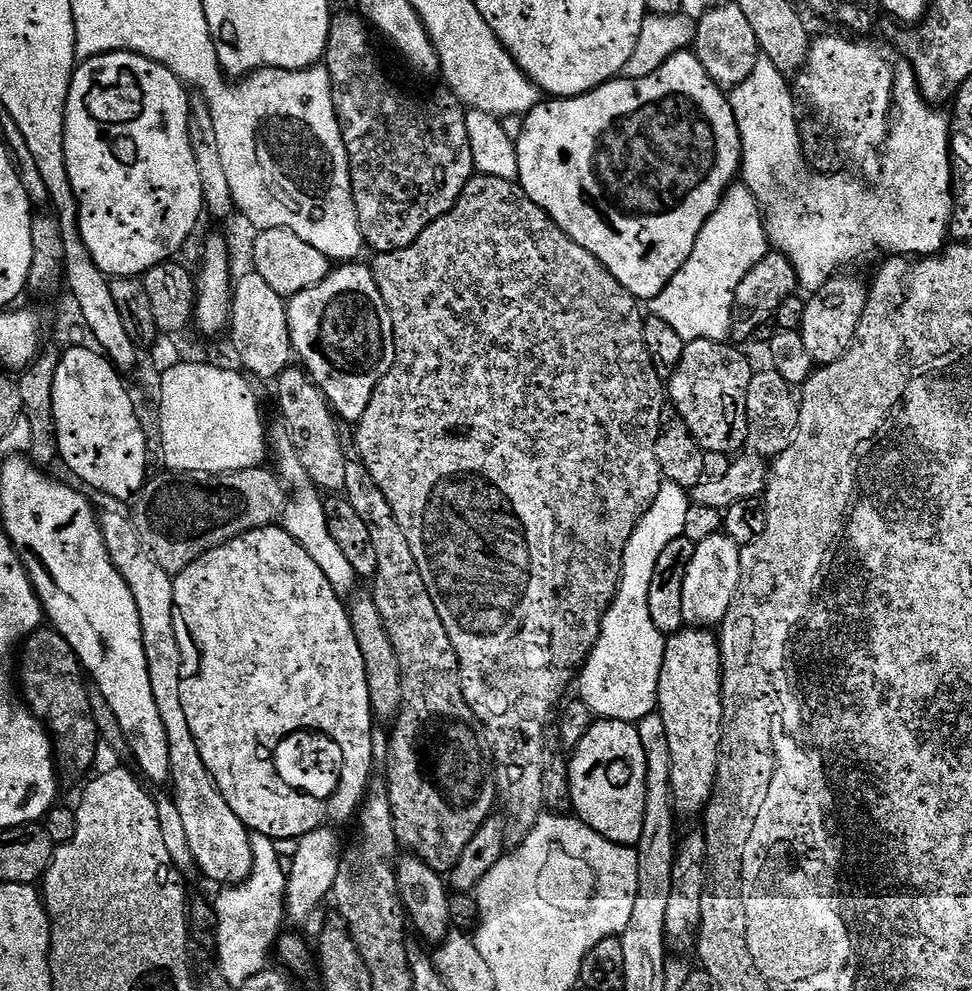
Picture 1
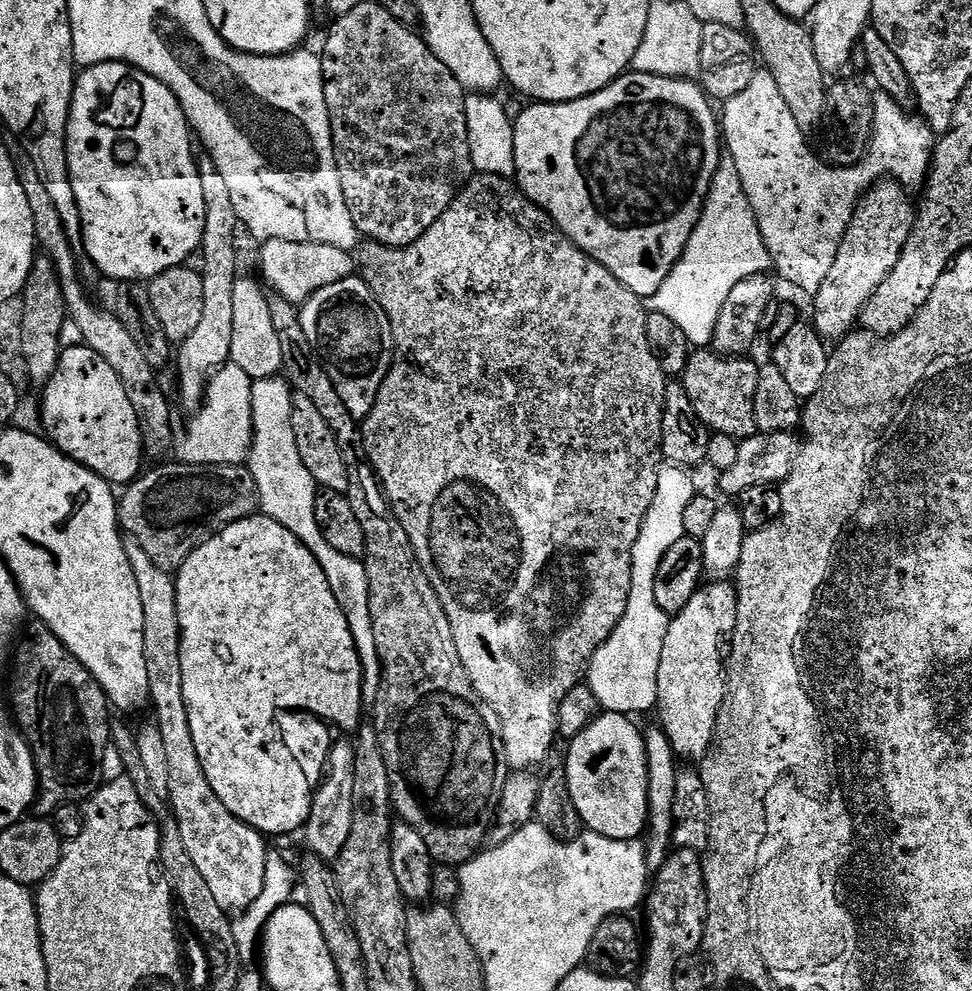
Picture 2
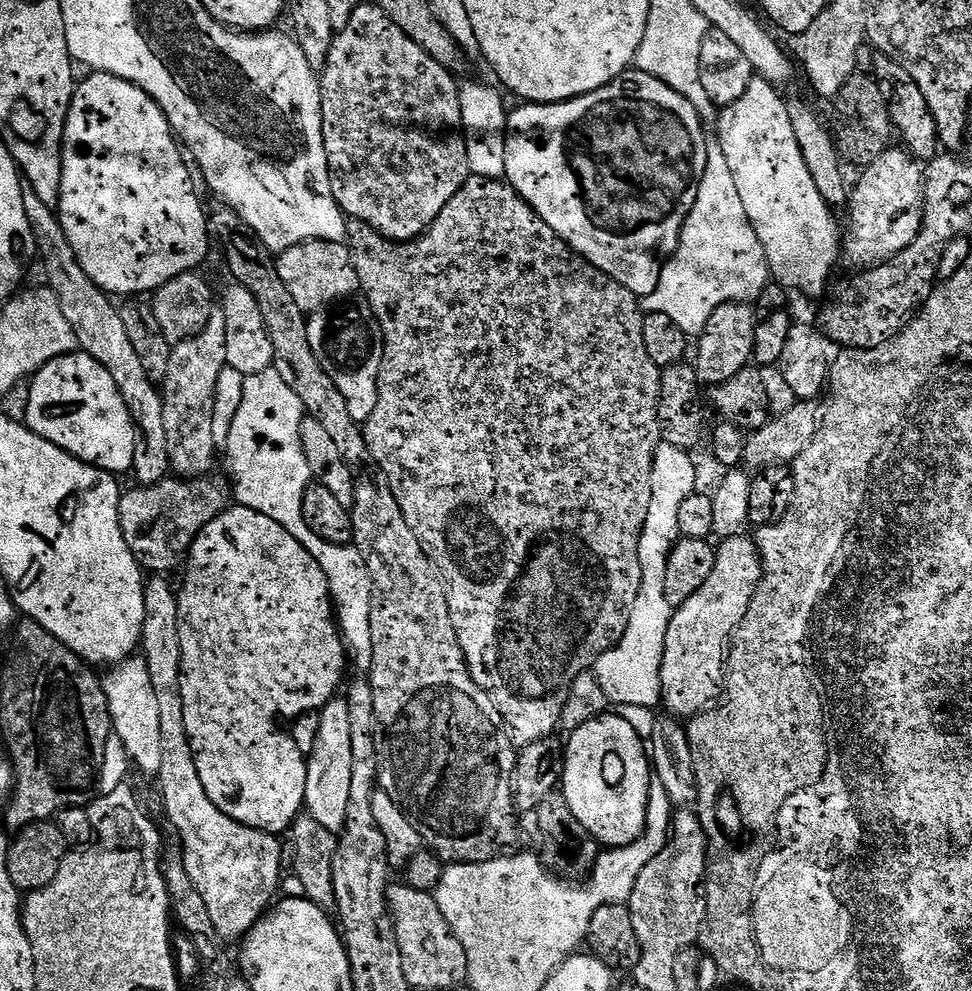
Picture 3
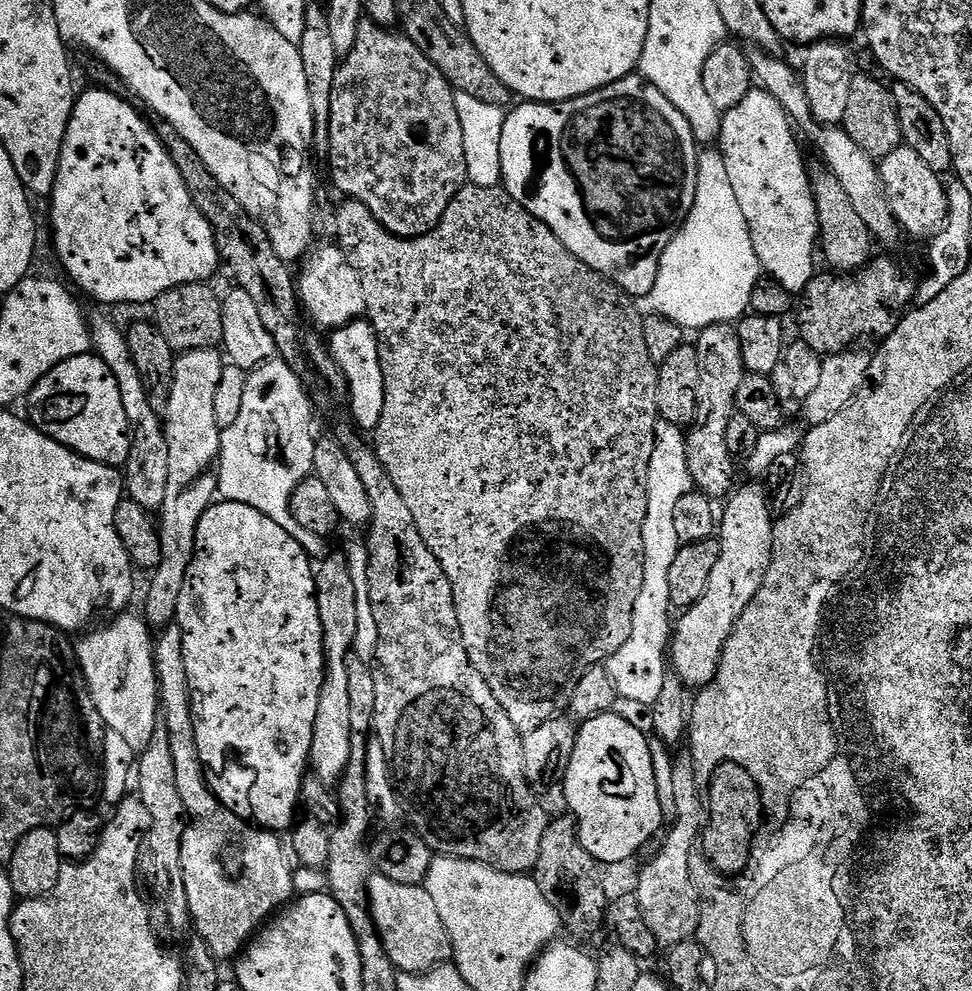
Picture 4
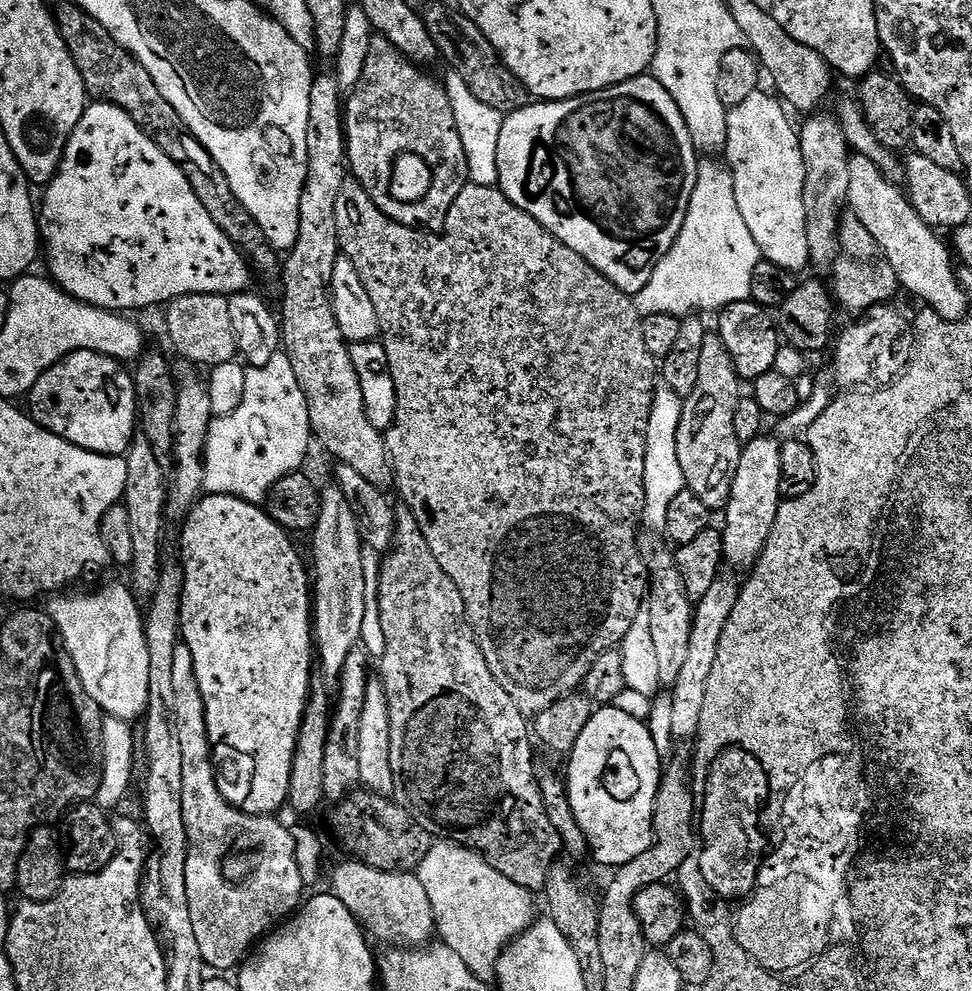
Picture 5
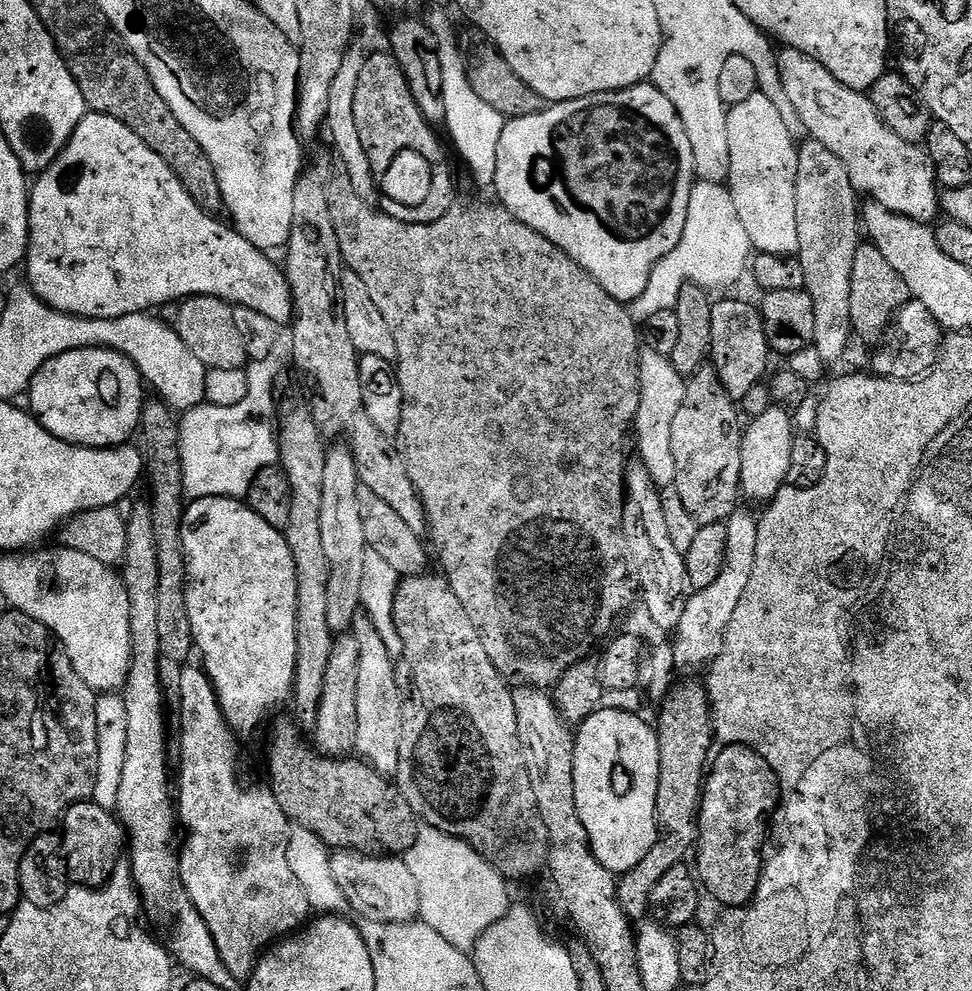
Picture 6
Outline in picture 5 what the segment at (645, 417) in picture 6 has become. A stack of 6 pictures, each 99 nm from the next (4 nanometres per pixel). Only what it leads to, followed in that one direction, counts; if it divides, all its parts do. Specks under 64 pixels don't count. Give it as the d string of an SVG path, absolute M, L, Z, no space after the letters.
M667 386L657 387L656 397L650 410L650 426L646 426L646 474L644 475L644 515L645 525L649 524L651 531L656 534L663 533L666 526L666 513L670 510L670 502L678 498L678 494L686 491L682 465L678 462L678 422L682 418L684 400L674 390Z

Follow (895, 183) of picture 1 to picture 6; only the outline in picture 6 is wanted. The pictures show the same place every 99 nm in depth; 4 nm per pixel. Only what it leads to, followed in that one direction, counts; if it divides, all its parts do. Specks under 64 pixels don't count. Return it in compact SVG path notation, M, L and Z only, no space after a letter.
M756 91L746 102L728 108L728 157L730 170L726 187L734 198L738 218L749 235L756 252L778 254L779 256L795 255L798 248L797 202L795 183L798 182L798 144L786 130L778 106L770 102L760 91Z

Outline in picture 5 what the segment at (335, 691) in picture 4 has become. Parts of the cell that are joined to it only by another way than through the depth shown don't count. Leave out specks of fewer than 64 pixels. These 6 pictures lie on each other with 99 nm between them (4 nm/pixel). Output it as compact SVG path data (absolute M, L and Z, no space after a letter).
M329 486L321 491L318 522L310 533L310 539L310 568L314 573L314 652L318 657L319 675L324 677L325 684L332 686L339 681L350 650L361 643L362 622L366 622L370 603L366 578L362 574L366 545L360 539L351 499L342 494L340 488Z

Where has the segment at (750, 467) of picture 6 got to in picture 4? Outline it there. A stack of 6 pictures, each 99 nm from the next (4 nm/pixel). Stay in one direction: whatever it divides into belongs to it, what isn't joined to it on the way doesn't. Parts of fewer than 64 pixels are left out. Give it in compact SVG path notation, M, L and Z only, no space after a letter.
M748 482L745 488L737 487L727 497L728 505L722 508L722 519L718 524L718 539L720 541L720 553L714 571L710 573L710 582L706 582L706 594L698 598L698 602L691 604L683 613L680 621L674 624L670 643L670 668L680 677L681 682L689 689L699 690L711 684L716 676L716 671L722 658L722 650L738 622L738 618L750 606L754 594L762 586L766 578L766 570L770 570L772 561L772 526L774 513L768 502L768 494L765 485L760 482Z

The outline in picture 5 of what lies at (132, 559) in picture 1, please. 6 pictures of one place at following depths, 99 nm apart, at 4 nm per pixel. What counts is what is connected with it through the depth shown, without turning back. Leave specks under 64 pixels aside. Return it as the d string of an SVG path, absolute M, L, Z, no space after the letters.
M182 642L174 650L173 677L174 694L178 694L174 705L178 717L178 739L182 745L182 814L186 818L188 835L186 891L191 921L194 922L195 937L198 938L205 965L209 969L217 968L220 971L217 973L228 974L232 967L235 969L253 951L257 942L299 909L306 896L306 885L298 870L296 838L290 828L288 832L287 826L279 824L276 816L251 816L240 812L230 806L226 798L222 798L216 785L216 772L212 768L206 706L202 702L202 690L198 690L198 678L194 674L194 654L190 654L190 646Z

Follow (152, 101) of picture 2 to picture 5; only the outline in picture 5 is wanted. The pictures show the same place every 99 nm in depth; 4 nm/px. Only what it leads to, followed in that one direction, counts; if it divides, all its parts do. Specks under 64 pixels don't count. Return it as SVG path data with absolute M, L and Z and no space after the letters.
M103 102L89 103L74 134L70 134L64 157L60 159L60 169L56 171L56 177L46 185L45 192L48 193L44 196L44 205L41 203L38 208L38 223L42 252L45 257L48 255L47 271L62 291L83 304L105 308L106 311L117 314L132 314L135 308L152 308L155 304L167 306L172 300L184 295L208 294L229 298L236 293L247 293L253 287L251 284L254 284L254 273L249 268L248 261L230 242L230 238L226 238L226 234L222 234L222 230L214 226L214 218L206 214L206 206L202 206L202 202L198 202L198 194L190 190L190 182L186 182L184 171L170 158L166 158L166 154L162 154L154 141L118 106Z

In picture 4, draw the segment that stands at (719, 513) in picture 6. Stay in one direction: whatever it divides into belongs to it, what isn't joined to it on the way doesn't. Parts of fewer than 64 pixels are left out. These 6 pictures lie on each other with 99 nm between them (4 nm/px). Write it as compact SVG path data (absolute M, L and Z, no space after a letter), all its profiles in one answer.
M715 324L699 329L694 347L698 354L698 398L696 421L687 429L688 465L693 485L713 498L727 497L733 491L732 467L734 461L726 450L726 426L736 411L736 391L742 386L746 369L742 362L742 350L738 334L732 324Z

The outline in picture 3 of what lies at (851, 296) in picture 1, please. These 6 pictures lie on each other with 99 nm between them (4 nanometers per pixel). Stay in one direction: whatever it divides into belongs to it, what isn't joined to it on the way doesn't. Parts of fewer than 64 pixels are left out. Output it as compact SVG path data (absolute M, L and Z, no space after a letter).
M889 147L872 164L863 165L861 172L846 205L852 225L842 240L843 259L848 259L856 270L874 268L906 250L924 224L924 173L907 151Z

